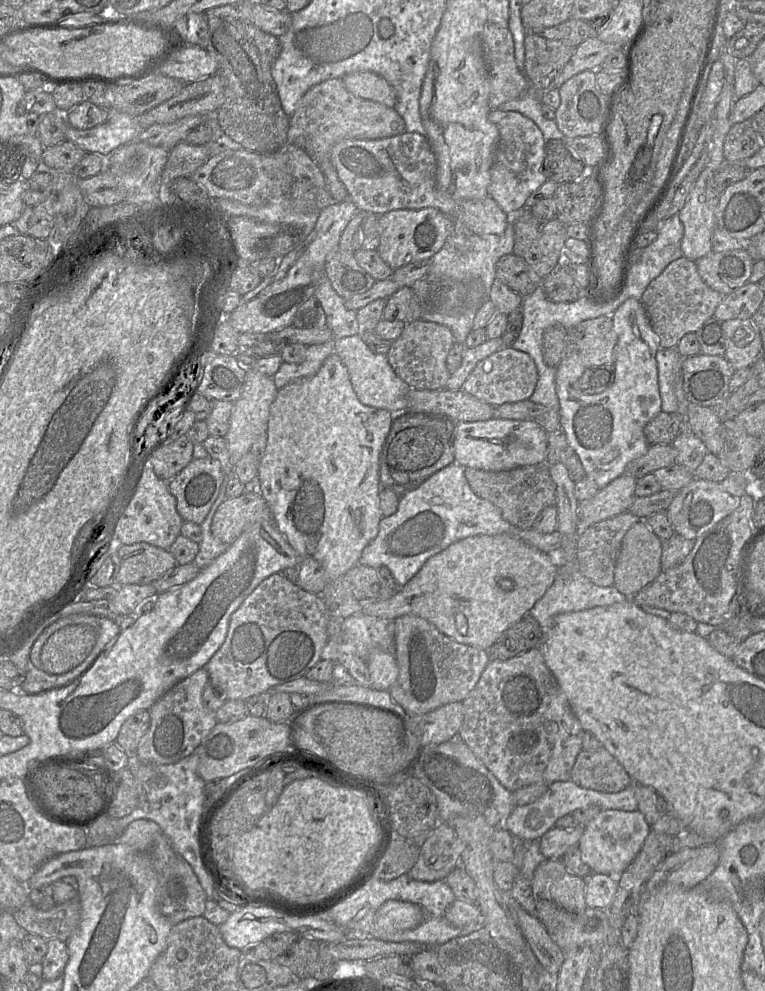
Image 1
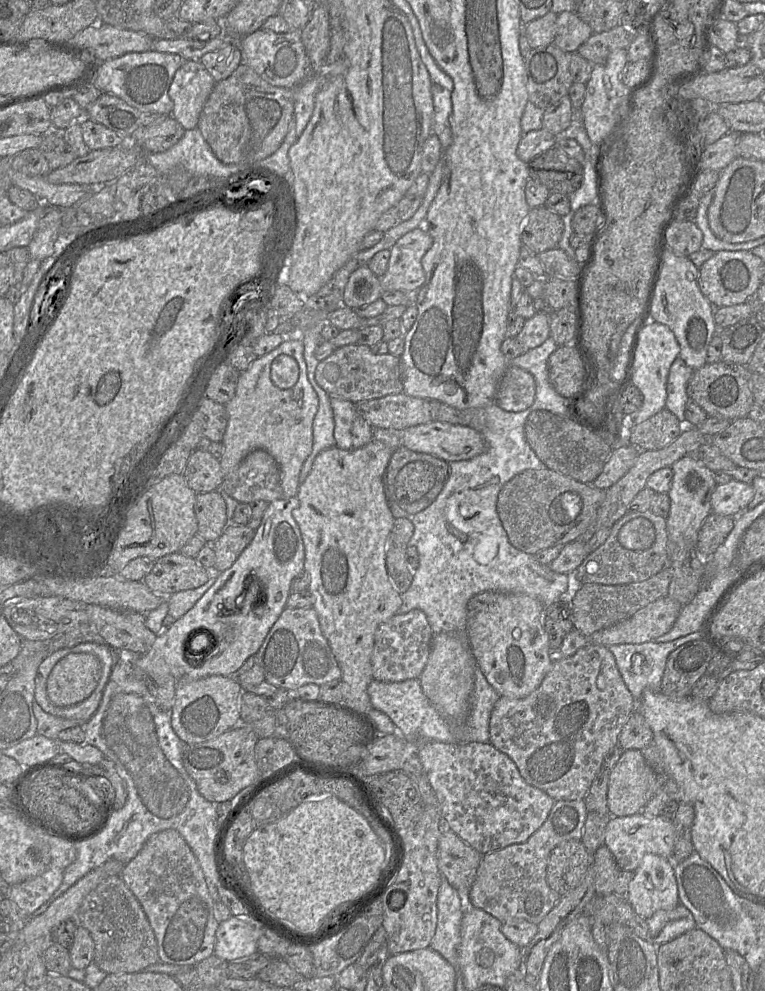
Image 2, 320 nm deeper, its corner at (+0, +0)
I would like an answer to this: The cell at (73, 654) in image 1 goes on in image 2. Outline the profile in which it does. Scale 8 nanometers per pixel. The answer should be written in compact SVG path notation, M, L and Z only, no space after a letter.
M70 653L51 670L46 683L49 700L56 706L67 707L87 699L101 676L99 659L90 653Z

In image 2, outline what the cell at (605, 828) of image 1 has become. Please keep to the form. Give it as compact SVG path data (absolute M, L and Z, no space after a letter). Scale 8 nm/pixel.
M646 854L633 871L625 898L645 920L659 910L676 907L679 898L674 862L656 854Z

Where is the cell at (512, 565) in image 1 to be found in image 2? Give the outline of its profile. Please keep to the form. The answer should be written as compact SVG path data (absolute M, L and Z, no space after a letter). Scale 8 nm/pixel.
M499 593L500 596L486 608L468 611L465 635L478 668L499 697L524 698L536 690L557 658L557 650L551 650L544 628L545 606L537 599L524 594Z

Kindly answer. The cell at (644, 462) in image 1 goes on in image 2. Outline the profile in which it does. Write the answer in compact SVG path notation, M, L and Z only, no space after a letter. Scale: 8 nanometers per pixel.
M549 468L525 470L504 484L497 499L497 512L511 545L535 556L540 550L578 539L594 521L605 496L604 489Z

